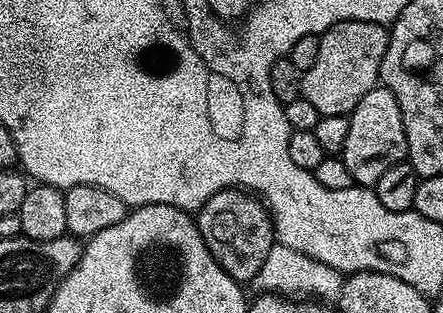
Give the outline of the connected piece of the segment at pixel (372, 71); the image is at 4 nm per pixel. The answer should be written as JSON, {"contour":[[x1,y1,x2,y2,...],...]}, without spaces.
{"contour":[[341,21,320,34,316,42,317,54,304,70,301,79,301,96,321,117,341,117,353,112,353,108,367,95,378,88,381,64,387,51,389,29,370,21]]}

